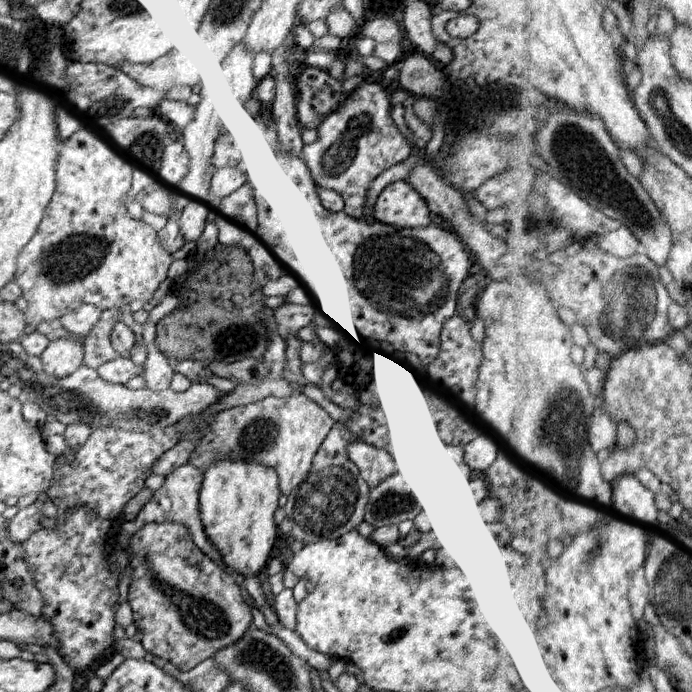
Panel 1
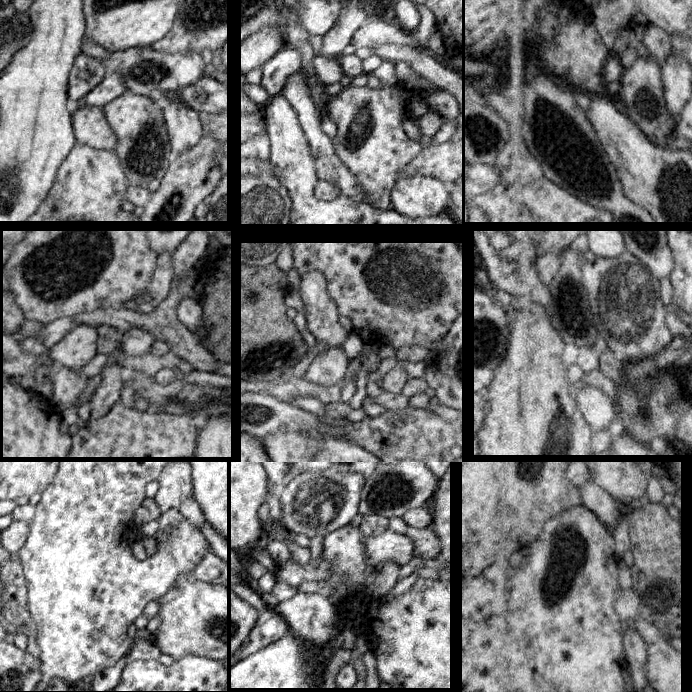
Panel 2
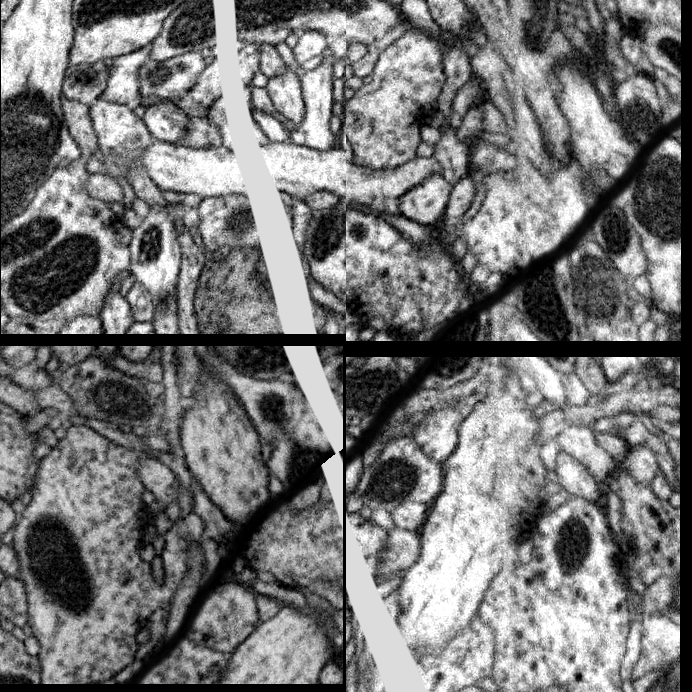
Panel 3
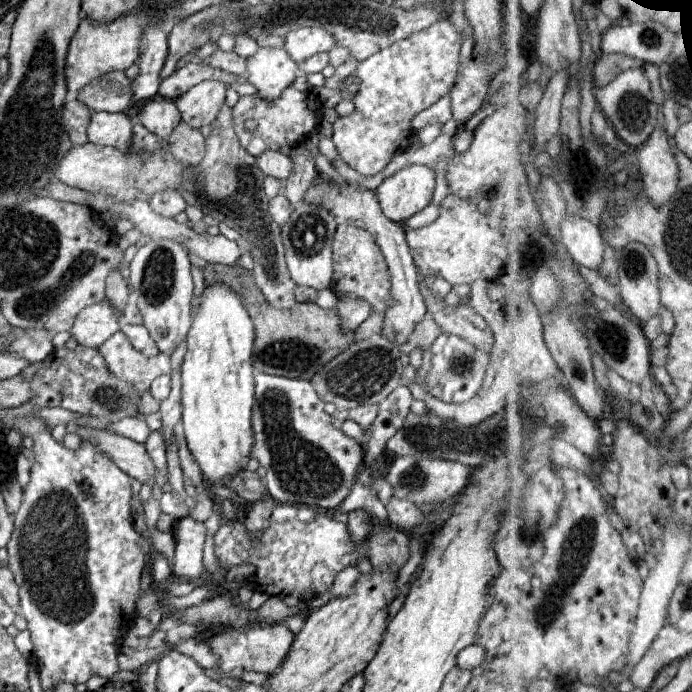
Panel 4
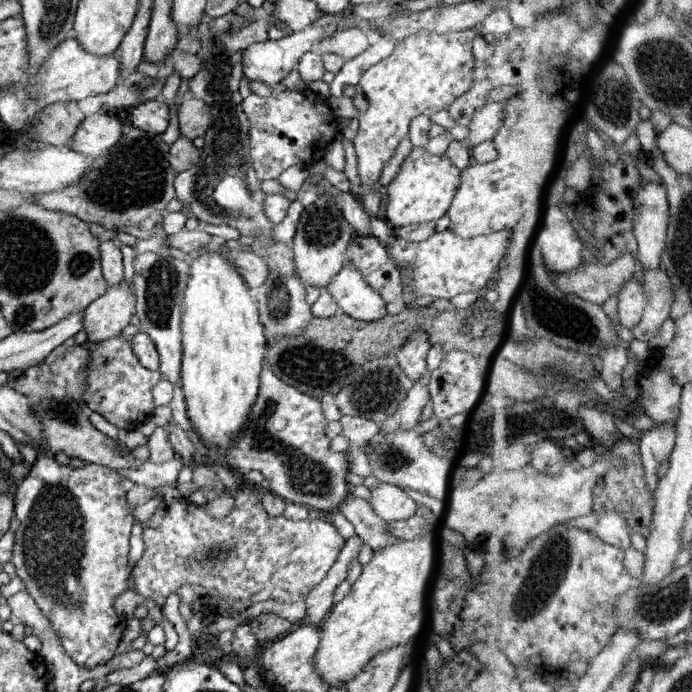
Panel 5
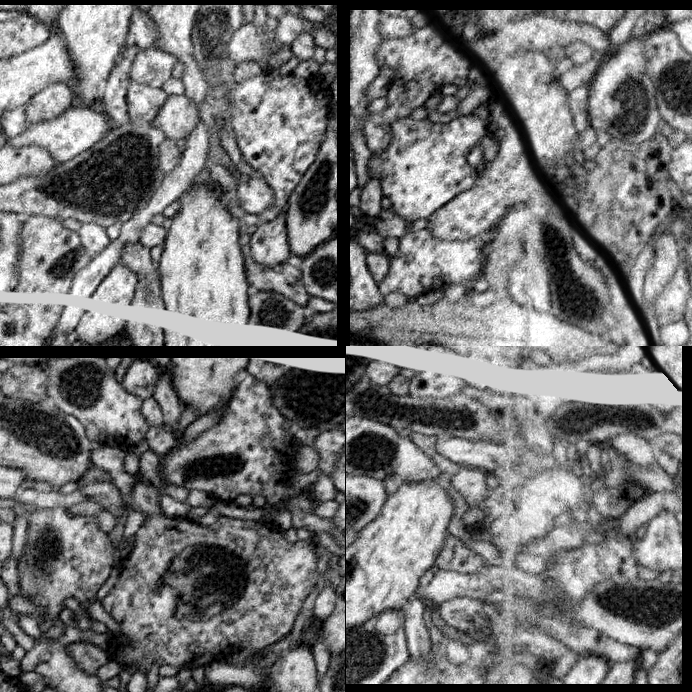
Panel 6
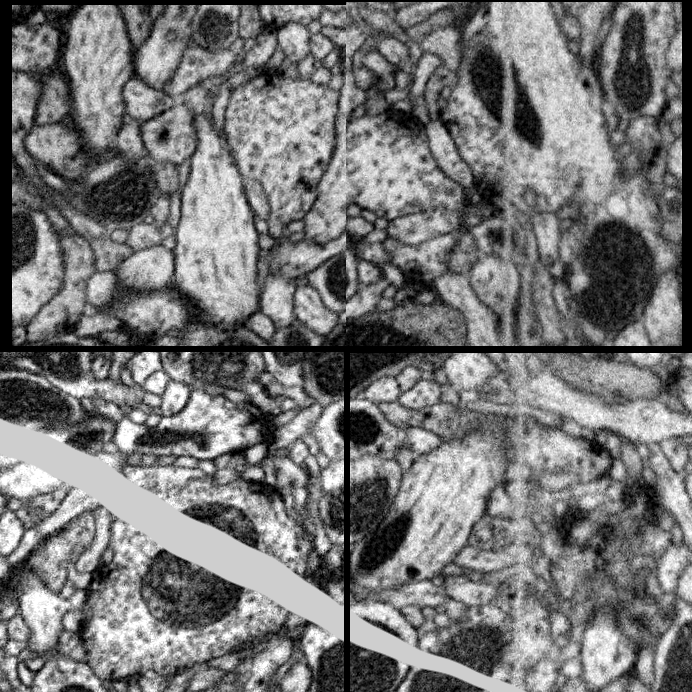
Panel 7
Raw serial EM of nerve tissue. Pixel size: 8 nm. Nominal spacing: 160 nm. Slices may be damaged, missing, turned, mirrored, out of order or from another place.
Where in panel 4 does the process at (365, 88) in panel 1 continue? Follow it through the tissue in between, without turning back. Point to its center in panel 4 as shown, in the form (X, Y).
(397, 84)

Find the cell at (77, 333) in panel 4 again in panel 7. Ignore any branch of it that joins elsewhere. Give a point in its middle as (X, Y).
(150, 271)

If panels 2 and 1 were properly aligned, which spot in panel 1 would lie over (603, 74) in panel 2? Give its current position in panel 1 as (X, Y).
(615, 80)

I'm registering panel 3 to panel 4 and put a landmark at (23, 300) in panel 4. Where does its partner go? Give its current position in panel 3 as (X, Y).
(17, 297)

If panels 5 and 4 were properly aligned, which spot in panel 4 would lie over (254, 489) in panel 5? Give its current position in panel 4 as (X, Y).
(245, 486)

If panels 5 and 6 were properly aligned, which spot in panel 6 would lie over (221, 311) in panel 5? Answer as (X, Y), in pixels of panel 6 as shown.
(210, 301)

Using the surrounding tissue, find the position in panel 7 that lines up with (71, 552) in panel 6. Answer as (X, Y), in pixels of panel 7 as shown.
(63, 549)

